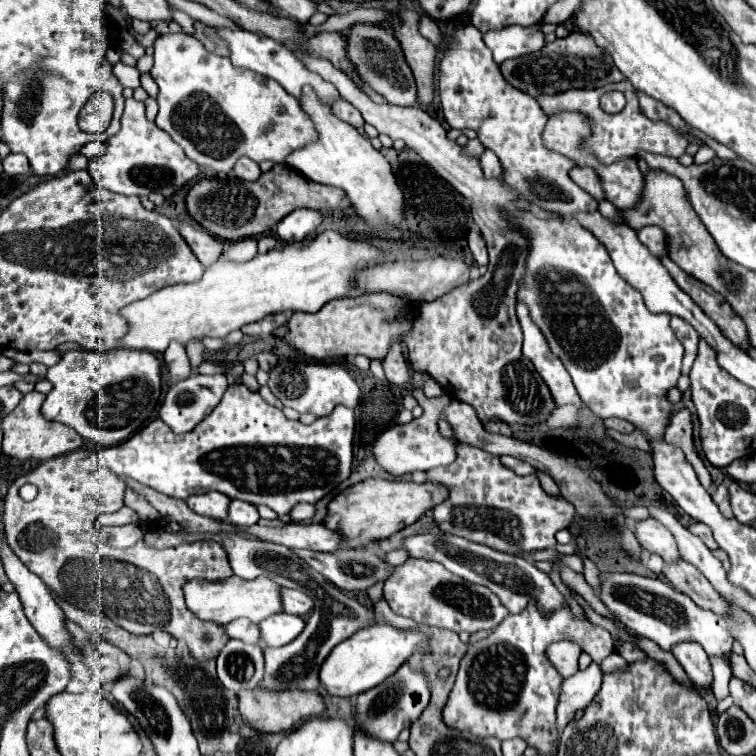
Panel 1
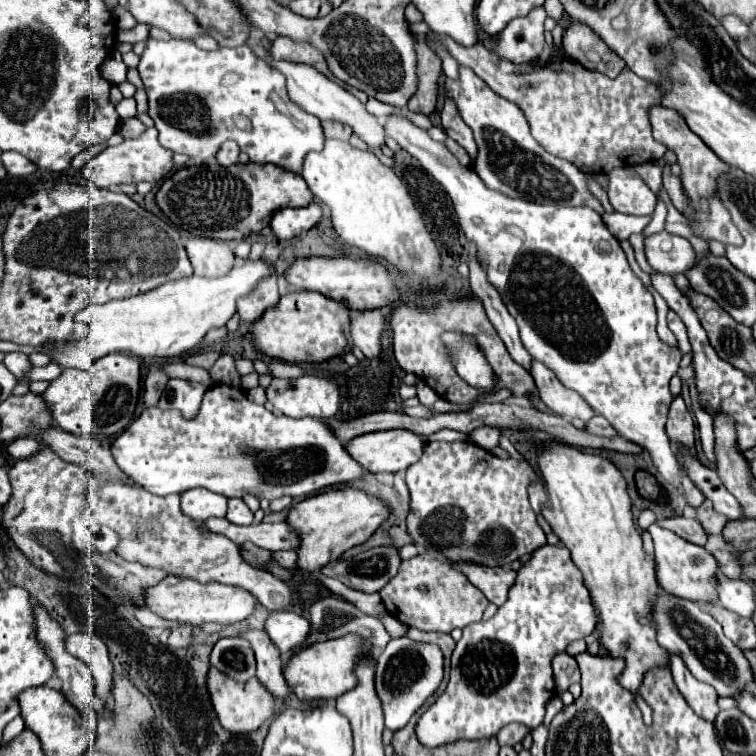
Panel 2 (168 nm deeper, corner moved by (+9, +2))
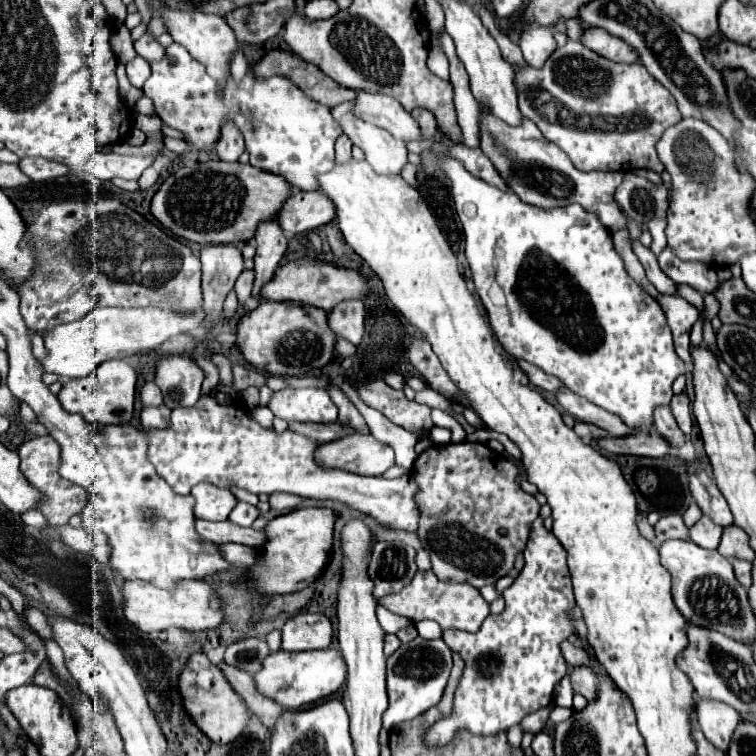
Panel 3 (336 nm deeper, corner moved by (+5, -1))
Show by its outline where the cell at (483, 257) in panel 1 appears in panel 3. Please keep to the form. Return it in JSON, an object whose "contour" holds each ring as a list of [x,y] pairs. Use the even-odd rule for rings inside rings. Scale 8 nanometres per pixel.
{"contour":[[[517,357],[517,365],[519,365],[519,367],[521,367],[521,371],[527,375],[529,383],[531,383],[533,387],[539,387],[539,389],[545,389],[545,391],[551,391],[551,393],[555,393],[557,389],[561,389],[561,387],[563,387],[559,379],[555,379],[555,377],[547,375],[543,369],[535,367],[533,363],[527,363],[525,359],[519,359],[519,357]]]}

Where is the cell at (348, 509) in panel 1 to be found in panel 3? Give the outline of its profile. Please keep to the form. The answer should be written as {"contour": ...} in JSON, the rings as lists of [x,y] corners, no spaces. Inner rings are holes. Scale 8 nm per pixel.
{"contour":[[[301,507],[275,517],[267,527],[267,549],[261,551],[261,563],[251,569],[253,585],[263,593],[293,593],[311,585],[329,561],[333,547],[333,525],[337,511],[327,507]]]}

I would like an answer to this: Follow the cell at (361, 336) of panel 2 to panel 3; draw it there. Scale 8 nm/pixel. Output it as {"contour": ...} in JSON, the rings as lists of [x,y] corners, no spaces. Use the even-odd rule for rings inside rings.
{"contour":[[[345,301],[329,311],[329,325],[337,337],[343,337],[353,345],[361,345],[365,335],[365,317],[367,307],[363,301]]]}

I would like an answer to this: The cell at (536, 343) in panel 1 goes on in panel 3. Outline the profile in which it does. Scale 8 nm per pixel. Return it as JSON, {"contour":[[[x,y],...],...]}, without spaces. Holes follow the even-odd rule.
{"contour":[[[563,387],[555,393],[557,403],[565,409],[565,413],[569,413],[571,417],[575,417],[577,421],[585,421],[585,423],[593,423],[605,431],[609,431],[611,437],[619,437],[619,435],[627,435],[633,429],[627,429],[627,425],[623,425],[623,421],[619,421],[619,417],[599,409],[597,405],[593,405],[591,401],[587,401],[585,397],[579,397],[577,393],[573,393],[571,389]]]}

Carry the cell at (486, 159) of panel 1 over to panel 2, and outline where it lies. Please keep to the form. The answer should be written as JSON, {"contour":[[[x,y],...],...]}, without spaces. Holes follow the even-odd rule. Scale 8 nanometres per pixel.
{"contour":[[[445,94],[443,110],[441,110],[441,126],[443,126],[443,130],[447,132],[447,136],[451,136],[457,144],[461,144],[461,146],[469,152],[471,160],[477,158],[477,144],[475,144],[475,140],[473,140],[473,132],[471,132],[471,128],[463,122],[463,118],[461,118],[455,102],[453,102],[447,94]]]}

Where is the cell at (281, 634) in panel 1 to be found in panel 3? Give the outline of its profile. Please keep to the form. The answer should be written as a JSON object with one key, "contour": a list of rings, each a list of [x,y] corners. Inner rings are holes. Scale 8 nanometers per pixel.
{"contour":[[[301,613],[291,617],[283,625],[283,649],[285,651],[307,651],[325,649],[331,645],[333,627],[331,621],[321,613]]]}

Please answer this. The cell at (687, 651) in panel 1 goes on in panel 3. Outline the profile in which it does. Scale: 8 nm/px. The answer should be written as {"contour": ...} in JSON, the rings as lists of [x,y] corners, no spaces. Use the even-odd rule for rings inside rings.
{"contour":[[[695,697],[695,717],[705,737],[715,747],[727,751],[731,733],[735,731],[735,725],[741,721],[739,713],[721,701]]]}

